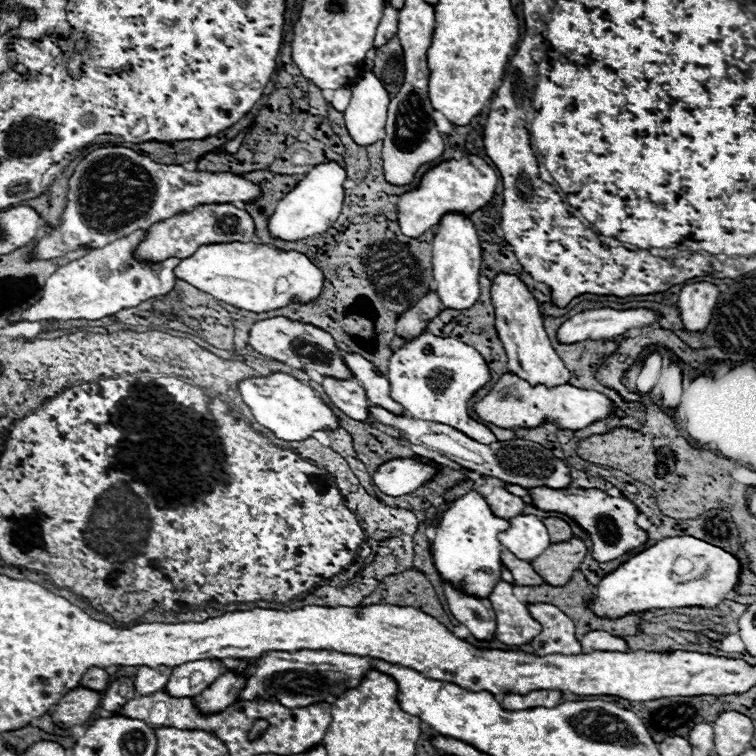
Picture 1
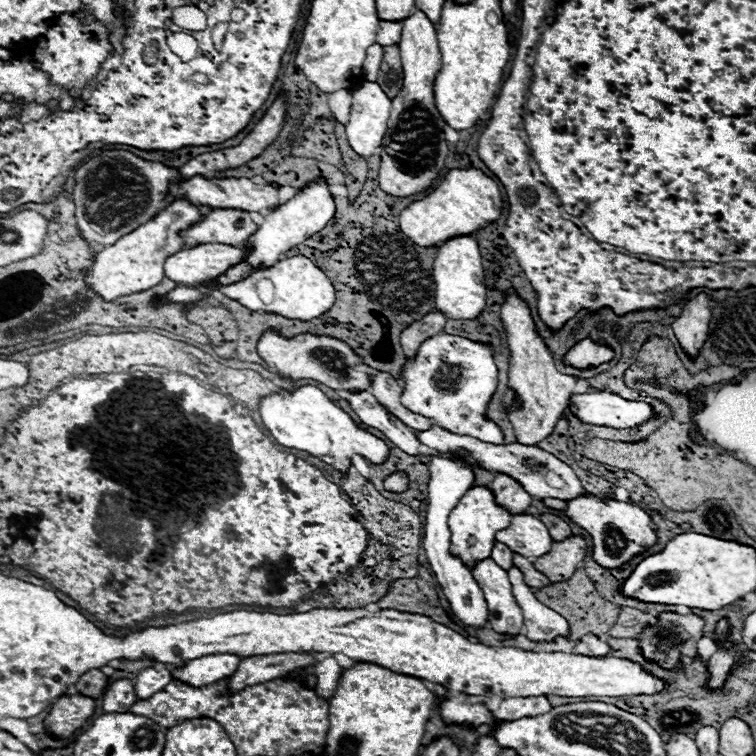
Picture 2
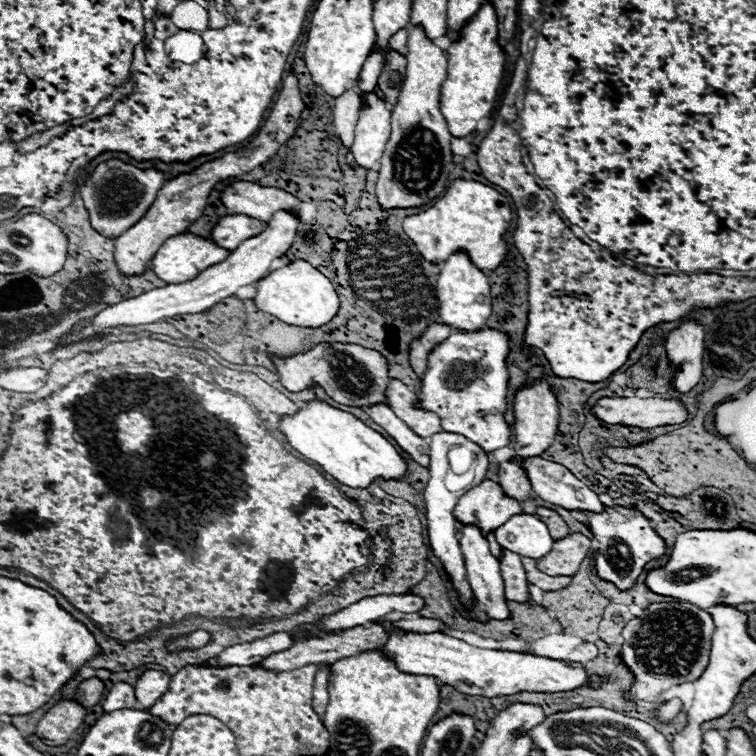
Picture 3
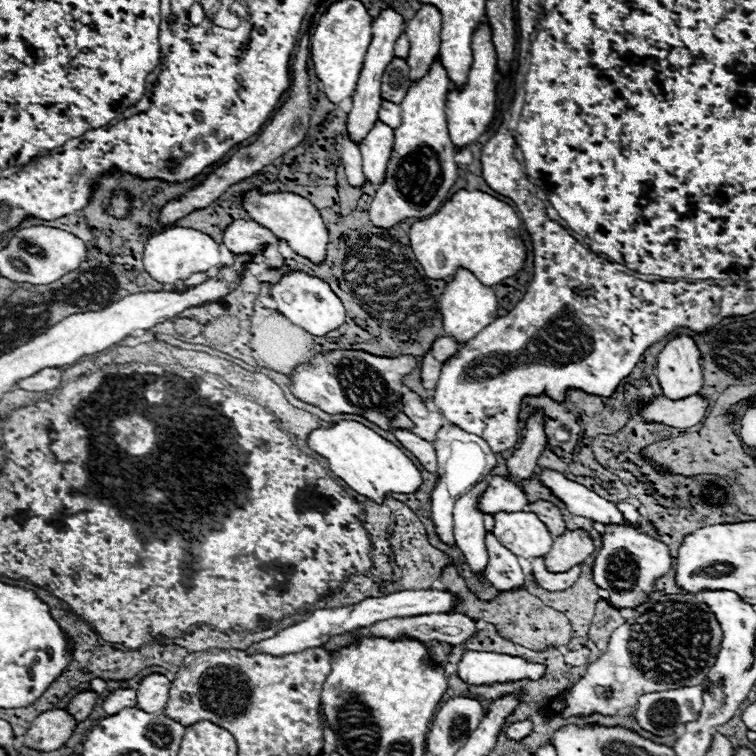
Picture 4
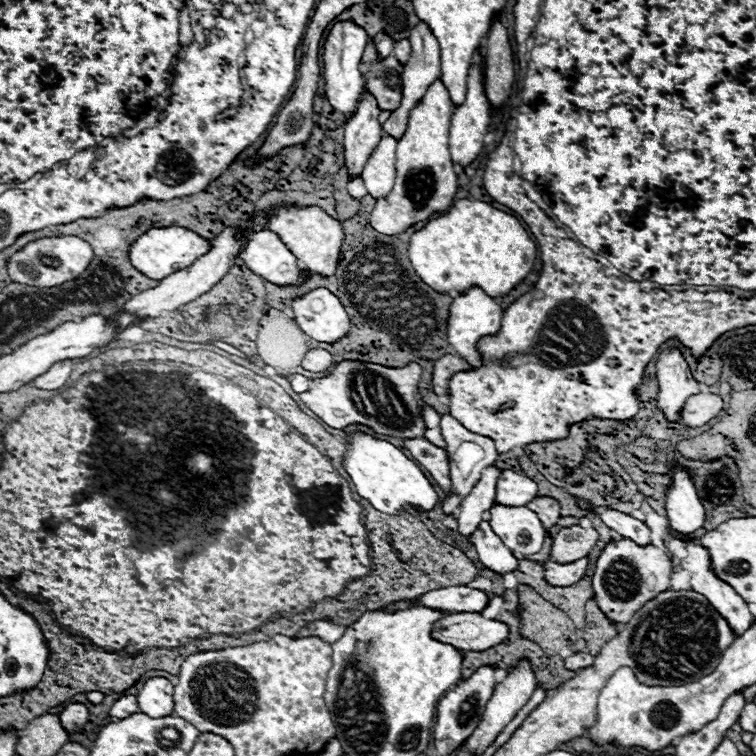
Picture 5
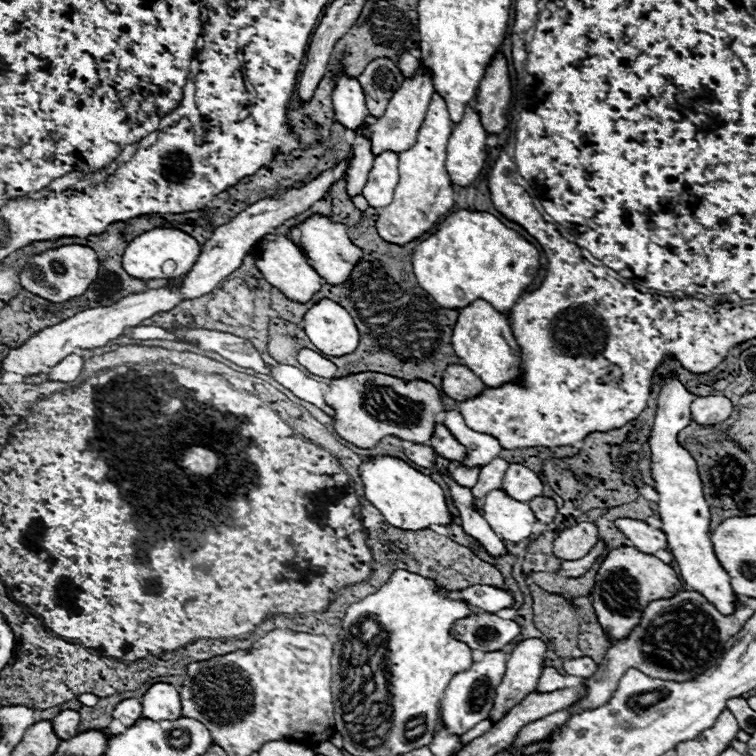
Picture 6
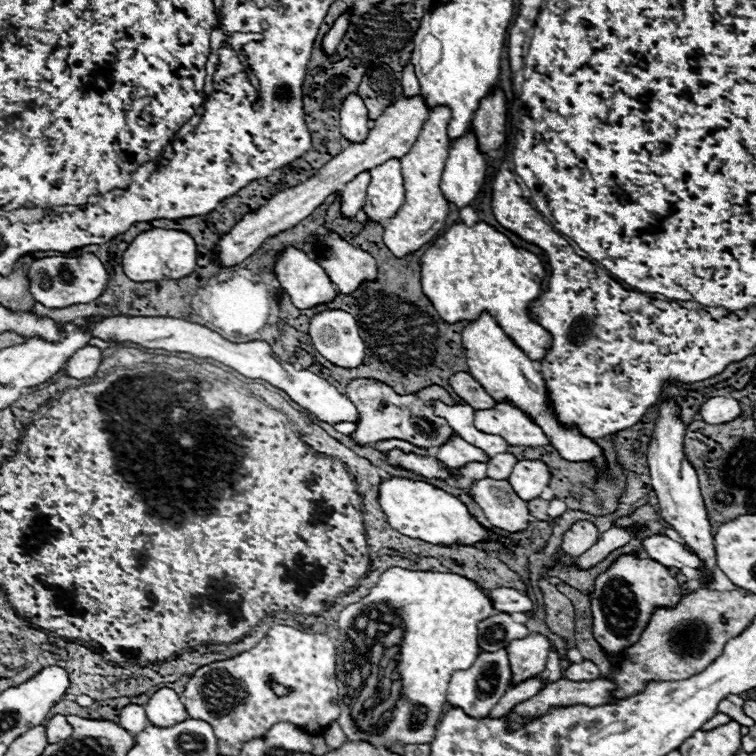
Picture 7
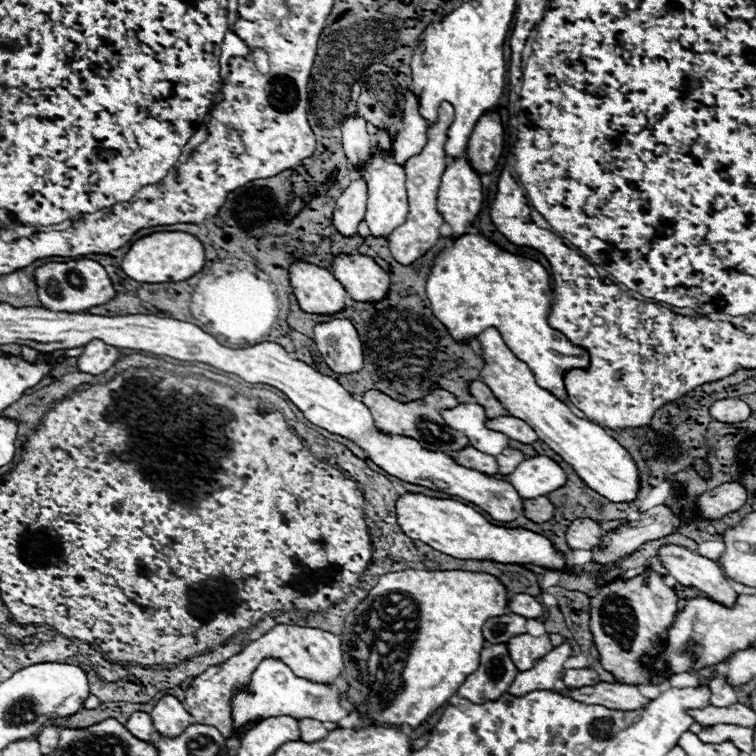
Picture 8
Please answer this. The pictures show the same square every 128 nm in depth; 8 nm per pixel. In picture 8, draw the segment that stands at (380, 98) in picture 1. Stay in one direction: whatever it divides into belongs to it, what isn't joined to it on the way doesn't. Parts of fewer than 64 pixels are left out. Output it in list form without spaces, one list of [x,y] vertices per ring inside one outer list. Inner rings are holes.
[[[382,162],[376,168],[370,168],[366,174],[368,180],[368,202],[366,202],[366,224],[374,236],[388,236],[396,226],[406,222],[408,216],[408,196],[404,186],[404,168],[396,162]]]

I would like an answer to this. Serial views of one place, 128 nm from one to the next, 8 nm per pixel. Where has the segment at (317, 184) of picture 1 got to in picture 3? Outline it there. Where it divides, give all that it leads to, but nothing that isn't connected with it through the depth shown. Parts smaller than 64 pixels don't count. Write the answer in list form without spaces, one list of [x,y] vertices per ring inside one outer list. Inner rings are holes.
[[[280,210],[272,216],[272,220],[266,224],[266,230],[262,234],[256,234],[256,236],[248,238],[246,242],[242,242],[236,250],[232,250],[232,254],[224,262],[210,266],[208,270],[204,270],[204,274],[196,276],[192,282],[184,282],[182,286],[168,284],[164,288],[144,292],[138,298],[122,300],[120,304],[106,308],[92,322],[86,322],[86,324],[94,324],[100,328],[114,328],[118,324],[138,326],[138,324],[152,324],[152,322],[158,322],[162,318],[170,318],[170,316],[178,316],[178,314],[204,312],[210,306],[218,304],[220,300],[234,296],[240,286],[248,286],[248,284],[264,278],[270,272],[270,262],[274,258],[280,258],[284,252],[288,252],[294,238],[298,236],[300,224],[302,224],[302,218],[294,216],[292,212]]]

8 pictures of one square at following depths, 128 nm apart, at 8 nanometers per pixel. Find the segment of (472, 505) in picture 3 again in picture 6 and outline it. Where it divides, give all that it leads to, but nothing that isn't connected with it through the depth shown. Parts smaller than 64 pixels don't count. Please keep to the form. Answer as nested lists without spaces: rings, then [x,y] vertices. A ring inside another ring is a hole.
[[[510,464],[502,488],[510,498],[516,498],[518,502],[530,502],[536,496],[542,496],[542,480],[536,472],[522,464]]]

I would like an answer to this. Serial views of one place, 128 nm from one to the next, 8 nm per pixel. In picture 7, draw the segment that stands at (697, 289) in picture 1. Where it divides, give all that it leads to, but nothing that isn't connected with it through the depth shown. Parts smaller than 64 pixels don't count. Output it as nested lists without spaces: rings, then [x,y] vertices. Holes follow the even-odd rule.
[[[666,398],[660,404],[658,410],[658,420],[654,424],[652,440],[648,444],[648,468],[650,468],[650,484],[656,492],[658,498],[658,514],[662,516],[664,522],[668,522],[684,540],[686,548],[694,552],[702,560],[702,570],[700,578],[702,582],[712,582],[714,580],[714,568],[716,568],[716,554],[714,554],[714,538],[710,534],[710,520],[706,514],[704,498],[700,492],[700,482],[696,470],[690,466],[688,456],[684,454],[684,432],[686,424],[680,420],[680,406],[676,400]]]

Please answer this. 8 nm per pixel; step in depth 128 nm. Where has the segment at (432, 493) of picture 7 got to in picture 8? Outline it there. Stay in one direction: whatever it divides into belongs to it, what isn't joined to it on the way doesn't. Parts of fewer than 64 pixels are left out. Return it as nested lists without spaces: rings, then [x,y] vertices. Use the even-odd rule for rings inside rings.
[[[404,492],[396,500],[396,518],[402,532],[408,538],[420,540],[442,554],[466,560],[492,560],[504,564],[530,564],[546,568],[564,568],[564,558],[554,550],[552,542],[540,534],[534,534],[524,528],[500,528],[490,524],[482,514],[470,506],[450,500],[450,498],[432,498],[416,492]]]

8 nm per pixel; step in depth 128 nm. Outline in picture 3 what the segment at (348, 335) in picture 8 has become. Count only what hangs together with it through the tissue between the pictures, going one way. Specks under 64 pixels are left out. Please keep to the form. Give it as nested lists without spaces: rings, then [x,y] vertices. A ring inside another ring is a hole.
[[[294,260],[284,268],[270,272],[266,278],[256,282],[256,290],[258,294],[254,298],[254,304],[262,312],[268,312],[292,326],[304,326],[304,328],[324,326],[336,316],[340,306],[340,300],[332,282],[306,260]]]

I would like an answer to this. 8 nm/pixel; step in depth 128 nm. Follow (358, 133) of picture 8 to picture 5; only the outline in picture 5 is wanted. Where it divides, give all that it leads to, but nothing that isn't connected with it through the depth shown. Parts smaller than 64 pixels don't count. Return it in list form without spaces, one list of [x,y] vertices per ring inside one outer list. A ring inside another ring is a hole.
[[[338,20],[330,26],[324,44],[322,44],[322,76],[324,76],[324,90],[326,90],[326,98],[328,102],[342,114],[352,114],[358,106],[358,98],[364,90],[364,76],[358,70],[364,48],[368,44],[368,34],[364,28],[360,28],[356,22],[350,20]]]

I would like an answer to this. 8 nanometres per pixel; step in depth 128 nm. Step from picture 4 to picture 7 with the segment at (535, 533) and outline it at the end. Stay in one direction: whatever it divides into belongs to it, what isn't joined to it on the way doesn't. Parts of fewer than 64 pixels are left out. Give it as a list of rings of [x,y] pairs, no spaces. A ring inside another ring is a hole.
[[[478,480],[472,486],[472,494],[492,526],[506,532],[522,532],[528,528],[532,520],[528,506],[506,480]]]

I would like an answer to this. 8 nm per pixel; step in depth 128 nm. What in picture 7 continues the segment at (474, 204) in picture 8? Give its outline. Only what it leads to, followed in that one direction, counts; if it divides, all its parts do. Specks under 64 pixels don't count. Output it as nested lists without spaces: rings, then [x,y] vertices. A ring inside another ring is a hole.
[[[468,134],[452,140],[448,162],[442,178],[442,192],[446,200],[458,208],[468,206],[480,192],[486,174],[486,158],[478,148],[476,134]]]

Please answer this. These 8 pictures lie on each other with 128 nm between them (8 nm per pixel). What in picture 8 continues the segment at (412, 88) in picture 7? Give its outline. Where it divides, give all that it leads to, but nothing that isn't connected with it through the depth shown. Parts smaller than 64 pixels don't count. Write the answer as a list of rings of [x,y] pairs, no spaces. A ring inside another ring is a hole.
[[[406,90],[404,92],[404,100],[406,100],[406,106],[404,106],[404,118],[402,118],[402,128],[398,132],[398,138],[396,138],[396,144],[394,144],[394,150],[396,150],[396,156],[394,160],[402,166],[410,156],[414,154],[420,154],[422,146],[426,144],[426,120],[420,116],[418,112],[418,100],[416,100],[416,94],[412,90]]]

